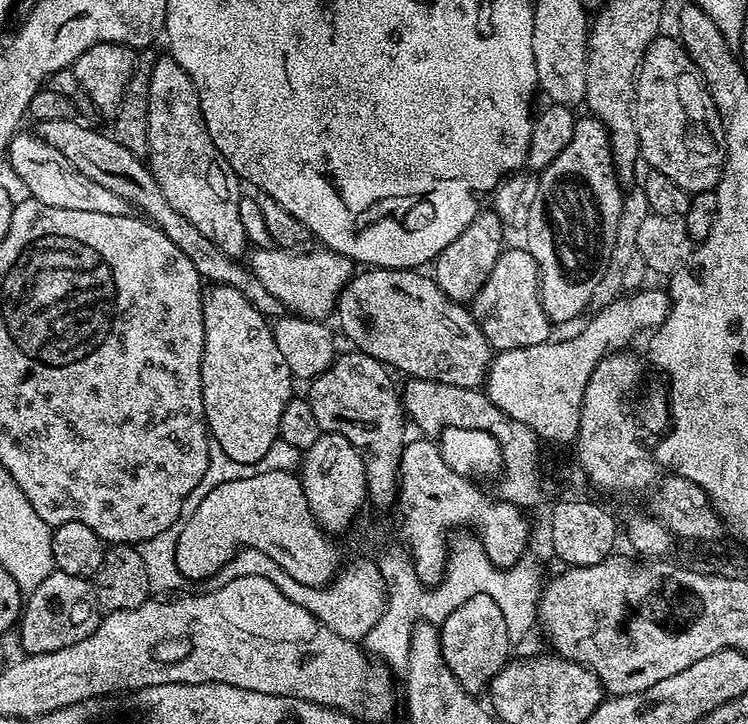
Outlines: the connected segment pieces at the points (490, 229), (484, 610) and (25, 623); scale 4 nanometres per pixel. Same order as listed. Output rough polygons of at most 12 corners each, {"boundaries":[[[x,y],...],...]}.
{"boundaries":[[[481,211],[436,255],[434,279],[475,300],[506,247],[506,224]],[[470,598],[438,628],[450,670],[480,694],[510,659],[498,603]],[[53,571],[18,621],[27,655],[90,638],[102,609],[91,579]]]}

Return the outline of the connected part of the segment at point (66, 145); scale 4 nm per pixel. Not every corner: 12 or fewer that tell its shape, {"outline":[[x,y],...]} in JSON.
{"outline":[[79,119],[34,134],[142,208],[201,279],[229,284],[265,318],[285,315],[249,267],[168,204],[147,163]]}

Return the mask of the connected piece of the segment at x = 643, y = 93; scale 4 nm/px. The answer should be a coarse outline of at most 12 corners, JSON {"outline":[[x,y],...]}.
{"outline":[[675,35],[636,73],[640,154],[688,193],[724,173],[724,123]]}

